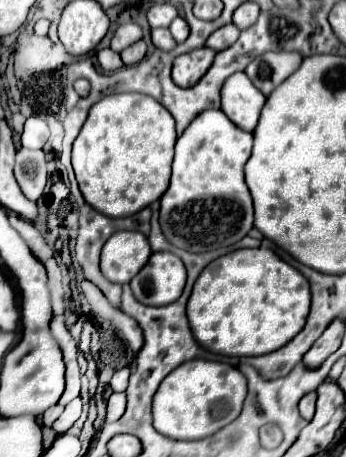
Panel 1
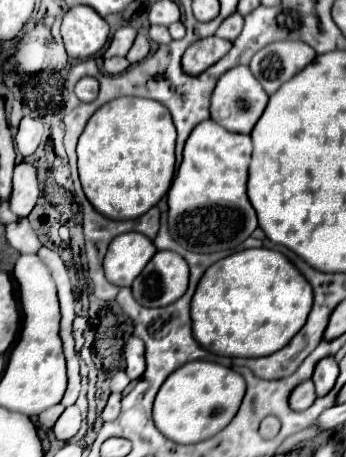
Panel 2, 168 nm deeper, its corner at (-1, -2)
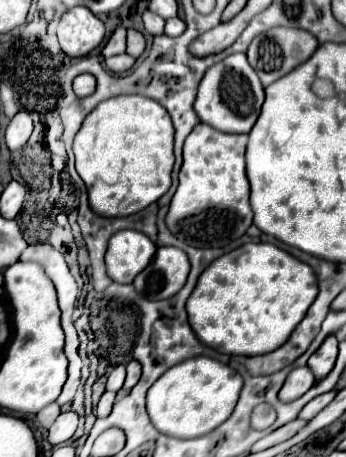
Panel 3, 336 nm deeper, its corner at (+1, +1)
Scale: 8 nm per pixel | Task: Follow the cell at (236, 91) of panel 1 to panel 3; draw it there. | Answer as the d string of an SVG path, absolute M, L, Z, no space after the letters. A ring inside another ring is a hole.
M234 53L206 71L206 75L198 87L198 97L196 97L194 109L200 117L200 121L204 121L206 125L210 125L218 131L248 133L260 115L262 103L264 103L264 89L262 89L262 83L258 79L256 71L250 67L246 55Z

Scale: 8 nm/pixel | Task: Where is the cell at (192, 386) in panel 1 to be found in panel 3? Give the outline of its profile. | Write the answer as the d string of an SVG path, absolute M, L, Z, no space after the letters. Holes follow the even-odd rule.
M194 357L170 367L148 391L146 407L154 427L178 439L196 439L222 425L234 411L242 389L242 375L210 357Z

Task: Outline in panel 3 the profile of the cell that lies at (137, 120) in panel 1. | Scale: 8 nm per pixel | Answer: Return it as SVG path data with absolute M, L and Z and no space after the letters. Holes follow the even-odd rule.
M142 95L102 101L82 123L74 139L76 171L88 187L88 201L102 217L128 217L158 201L170 189L174 165L174 127L168 111Z

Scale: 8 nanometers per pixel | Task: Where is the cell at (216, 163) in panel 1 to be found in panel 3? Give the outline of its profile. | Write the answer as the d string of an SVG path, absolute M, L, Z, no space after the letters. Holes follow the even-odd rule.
M198 123L184 143L184 163L180 169L180 185L170 201L166 225L172 235L192 247L224 247L242 237L252 225L252 209L248 205L246 151L248 135L232 135Z

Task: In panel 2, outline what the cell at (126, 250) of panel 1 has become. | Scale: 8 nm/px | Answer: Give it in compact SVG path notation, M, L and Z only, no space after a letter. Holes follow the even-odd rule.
M126 232L112 240L106 258L104 272L106 278L116 286L130 286L134 278L144 270L156 248L150 238L138 232Z

